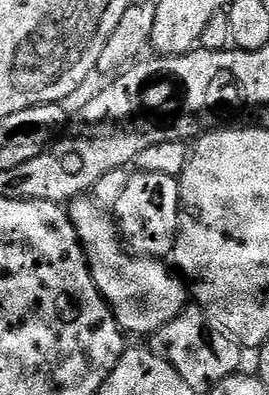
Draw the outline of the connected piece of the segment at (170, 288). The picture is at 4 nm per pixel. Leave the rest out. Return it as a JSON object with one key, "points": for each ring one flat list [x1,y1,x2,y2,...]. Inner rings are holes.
{"points":[[92,197,75,198,68,203,67,209,85,250,91,276,126,335,152,336,156,330,163,328,163,324,171,324,171,320,175,320,175,316,179,316,187,305,186,283,172,269,169,271,164,261,130,252,114,215]]}

